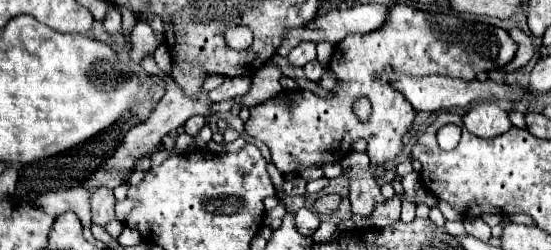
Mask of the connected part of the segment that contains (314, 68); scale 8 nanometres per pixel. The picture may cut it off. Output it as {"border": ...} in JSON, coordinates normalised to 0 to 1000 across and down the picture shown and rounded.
{"border":[[[564,244],[561,260],[550,268],[550,284],[554,284],[554,308],[557,308],[561,324],[579,324],[583,300],[586,300],[586,268],[579,260],[579,244]]]}

